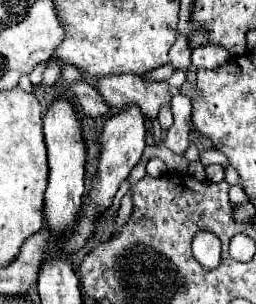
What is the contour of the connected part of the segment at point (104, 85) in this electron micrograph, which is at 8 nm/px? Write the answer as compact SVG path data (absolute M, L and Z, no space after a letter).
M135 74L107 76L105 80L99 80L97 90L111 108L125 110L135 104L149 120L155 120L161 108L171 108L171 86L167 82L149 82Z

